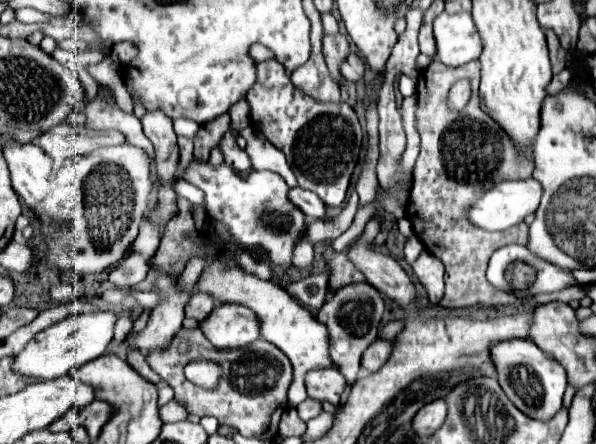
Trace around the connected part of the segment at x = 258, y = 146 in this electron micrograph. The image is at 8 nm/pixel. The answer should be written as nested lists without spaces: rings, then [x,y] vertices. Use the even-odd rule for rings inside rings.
[[[248,126],[239,135],[247,142],[245,151],[250,157],[253,169],[276,172],[278,176],[282,176],[288,182],[288,186],[298,186],[284,154],[270,144],[262,133],[259,137],[255,129]]]

